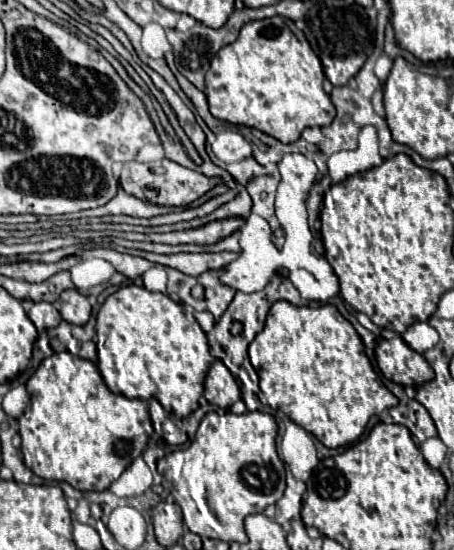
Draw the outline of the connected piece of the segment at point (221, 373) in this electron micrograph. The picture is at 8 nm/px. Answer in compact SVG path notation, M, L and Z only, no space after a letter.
M215 361L211 365L211 369L207 371L207 377L205 377L205 399L211 405L223 407L223 409L231 407L235 401L241 399L241 389L239 389L237 381L233 379L231 371L221 361Z

